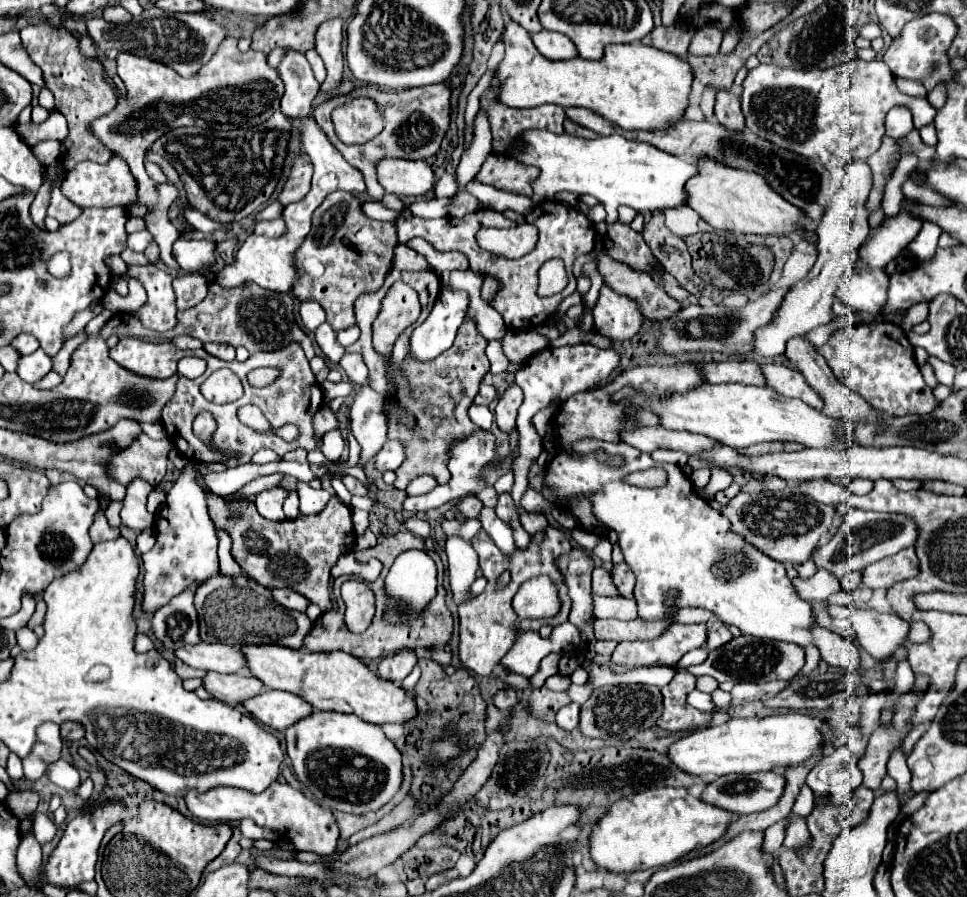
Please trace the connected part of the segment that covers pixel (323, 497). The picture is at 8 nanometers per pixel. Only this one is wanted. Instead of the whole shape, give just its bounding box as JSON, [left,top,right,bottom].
[296,481,332,515]

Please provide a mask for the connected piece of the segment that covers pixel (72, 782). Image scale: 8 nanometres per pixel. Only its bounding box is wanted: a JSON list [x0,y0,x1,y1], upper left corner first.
[47,759,81,791]

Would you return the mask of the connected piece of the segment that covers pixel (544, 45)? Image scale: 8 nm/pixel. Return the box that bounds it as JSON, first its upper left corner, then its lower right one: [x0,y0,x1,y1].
[532,29,578,59]

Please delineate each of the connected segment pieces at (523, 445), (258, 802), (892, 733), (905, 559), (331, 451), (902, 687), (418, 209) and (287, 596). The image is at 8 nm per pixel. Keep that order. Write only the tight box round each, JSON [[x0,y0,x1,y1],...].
[[512,343,620,513],[186,781,340,857],[858,727,900,791],[862,547,918,589],[322,430,345,460],[894,657,914,695],[410,198,453,219],[272,589,308,611]]

